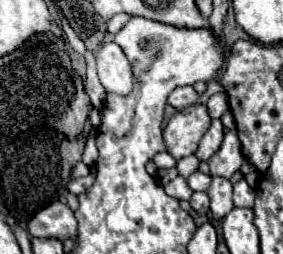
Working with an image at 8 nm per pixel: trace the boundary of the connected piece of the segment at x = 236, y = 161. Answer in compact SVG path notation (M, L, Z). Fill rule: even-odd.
M227 130L229 134L225 136L221 148L217 154L213 154L213 158L209 160L209 168L213 176L223 176L223 178L231 178L233 172L237 172L243 164L243 152L241 152L241 142L235 134L235 130Z

